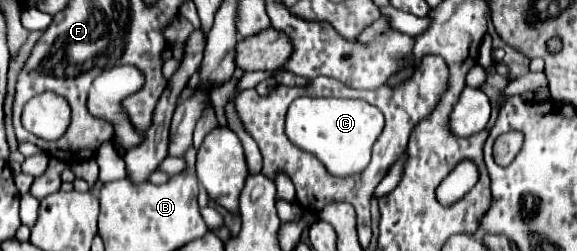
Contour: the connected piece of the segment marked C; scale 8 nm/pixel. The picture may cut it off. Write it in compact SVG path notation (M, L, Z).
M301 96L289 106L285 130L295 146L315 154L333 176L351 176L369 164L371 146L383 130L383 114L363 100Z

